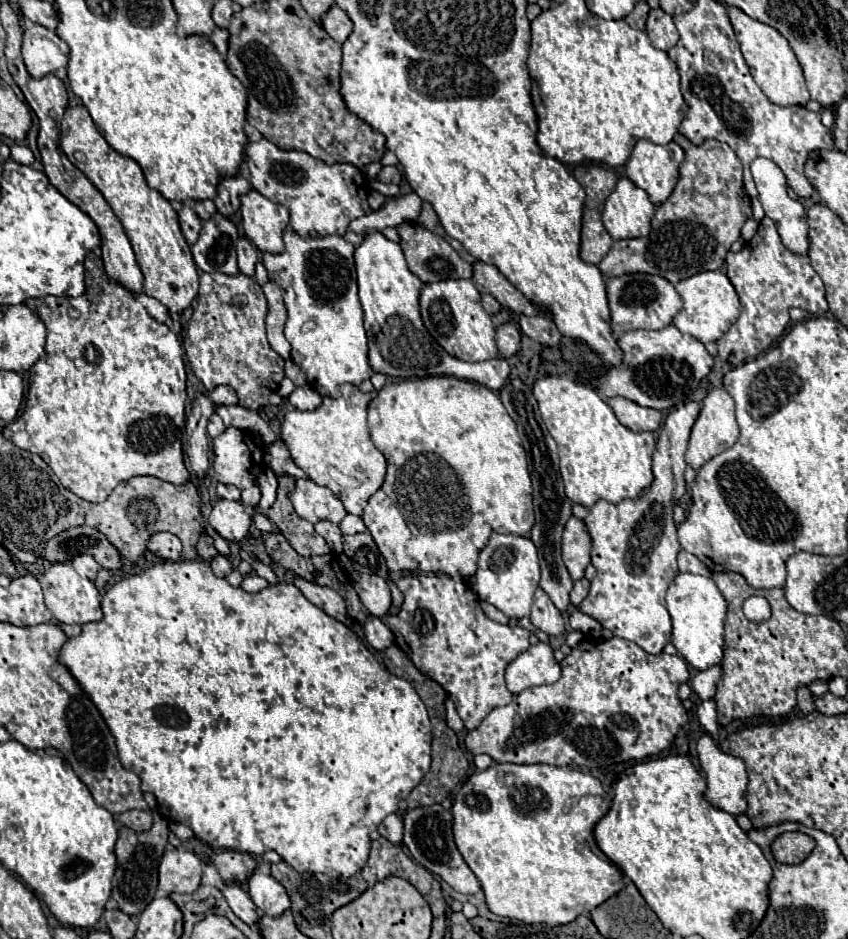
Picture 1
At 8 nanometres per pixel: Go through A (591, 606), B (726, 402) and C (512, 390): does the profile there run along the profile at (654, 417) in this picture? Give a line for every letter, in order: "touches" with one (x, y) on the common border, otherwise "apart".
A: touches (662, 423)
B: apart
C: apart

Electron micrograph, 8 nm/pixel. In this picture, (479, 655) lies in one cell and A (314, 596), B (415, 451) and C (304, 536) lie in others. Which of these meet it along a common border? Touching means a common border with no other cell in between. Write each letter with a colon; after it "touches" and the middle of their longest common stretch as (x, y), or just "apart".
A: apart
B: touches (434, 572)
C: apart

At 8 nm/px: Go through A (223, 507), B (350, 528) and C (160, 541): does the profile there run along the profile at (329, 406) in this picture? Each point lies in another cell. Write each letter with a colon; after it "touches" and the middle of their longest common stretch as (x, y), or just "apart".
A: apart
B: touches (354, 514)
C: apart

